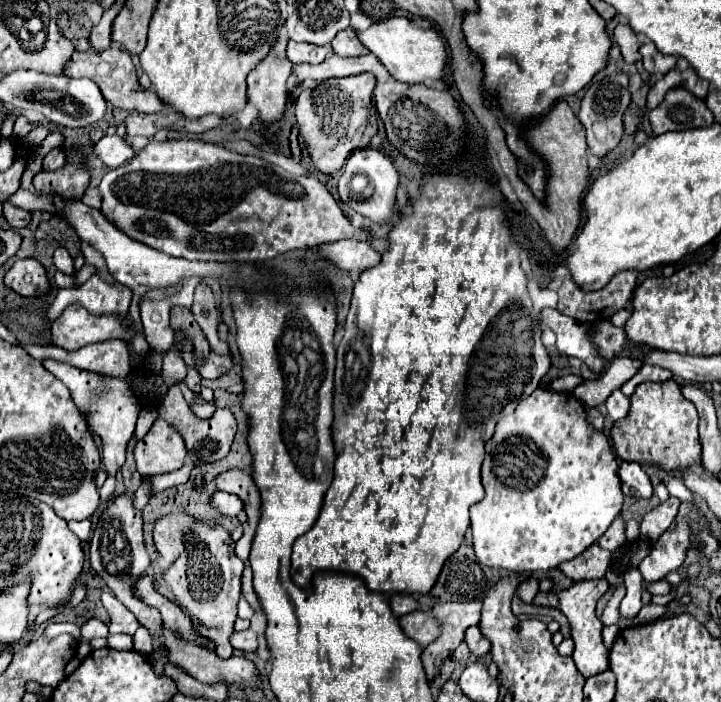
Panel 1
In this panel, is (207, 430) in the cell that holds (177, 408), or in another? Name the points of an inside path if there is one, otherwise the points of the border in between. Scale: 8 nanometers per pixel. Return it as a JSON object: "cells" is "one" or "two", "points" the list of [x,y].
{"cells":"one","points":[[190,420]]}

